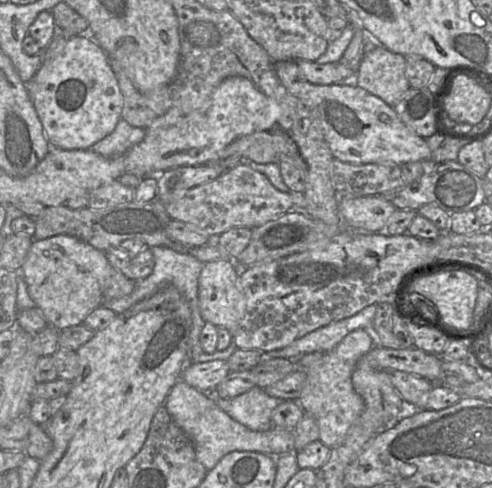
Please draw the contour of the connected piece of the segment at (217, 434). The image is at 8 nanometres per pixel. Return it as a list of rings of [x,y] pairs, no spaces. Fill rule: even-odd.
[[[179,380],[169,391],[163,406],[174,423],[192,441],[196,458],[206,469],[212,469],[220,459],[233,451],[253,451],[277,457],[295,451],[294,430],[273,426],[267,431],[254,431],[230,417],[205,393]]]

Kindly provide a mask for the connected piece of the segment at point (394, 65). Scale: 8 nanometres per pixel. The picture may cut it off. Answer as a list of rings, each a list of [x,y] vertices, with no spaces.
[[[383,45],[368,47],[357,68],[354,83],[394,107],[410,88],[405,77],[405,56]]]

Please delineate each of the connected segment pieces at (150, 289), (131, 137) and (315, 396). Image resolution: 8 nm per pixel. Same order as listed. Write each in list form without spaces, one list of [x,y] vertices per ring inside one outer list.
[[[150,247],[150,250],[153,254],[154,261],[155,261],[152,274],[142,281],[139,281],[139,280],[134,281],[135,289],[129,296],[114,300],[112,302],[108,302],[105,306],[100,305],[99,307],[111,309],[116,314],[122,314],[126,310],[130,309],[136,303],[156,293],[163,285],[166,285],[166,284],[173,285],[179,291],[181,296],[186,300],[191,310],[192,328],[191,328],[191,333],[188,340],[188,357],[191,357],[192,362],[196,362],[196,363],[208,362],[216,359],[227,361],[230,355],[236,349],[240,349],[240,348],[237,348],[233,343],[226,350],[218,351],[216,353],[207,354],[207,355],[203,354],[203,355],[193,356],[193,353],[191,353],[191,350],[190,350],[190,347],[193,347],[194,344],[199,342],[201,331],[205,325],[205,321],[201,317],[199,305],[198,305],[198,280],[199,280],[199,274],[201,272],[203,263],[197,260],[193,255],[189,253],[178,253],[167,247]]]
[[[120,119],[114,131],[93,145],[91,150],[106,157],[116,157],[125,154],[144,137],[145,129],[131,126]]]
[[[357,329],[332,350],[325,352],[321,359],[302,368],[306,372],[306,381],[298,399],[299,404],[305,413],[316,420],[319,427],[318,441],[329,448],[344,441],[349,428],[365,409],[362,397],[354,390],[352,374],[358,361],[373,347],[373,334],[370,329]]]

